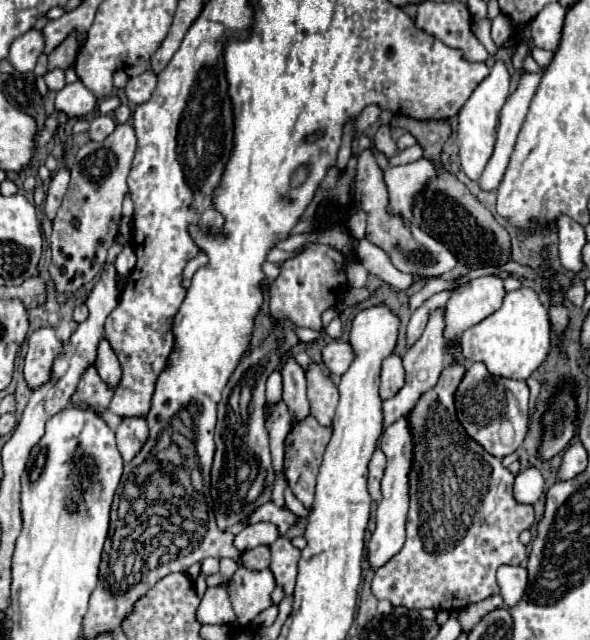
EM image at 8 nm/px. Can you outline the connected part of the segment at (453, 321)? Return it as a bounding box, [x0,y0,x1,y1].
[443,275,505,337]

